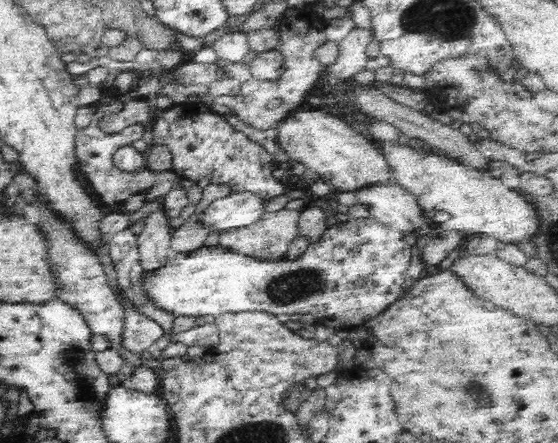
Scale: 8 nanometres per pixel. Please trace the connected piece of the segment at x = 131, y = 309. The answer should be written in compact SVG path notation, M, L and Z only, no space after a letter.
M123 288L119 296L121 296L119 300L125 309L124 343L129 350L141 356L158 338L164 335L163 327L155 319L139 311L137 305L123 293Z

